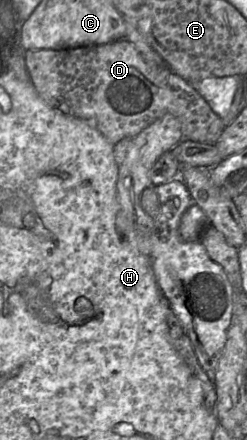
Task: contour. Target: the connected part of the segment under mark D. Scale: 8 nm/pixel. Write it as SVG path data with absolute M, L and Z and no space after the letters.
M127 39L63 50L26 50L25 63L34 86L49 106L90 121L114 146L124 138L137 135L167 114L180 121L184 140L215 144L226 128L222 119L191 83L176 75L169 67L149 65Z

